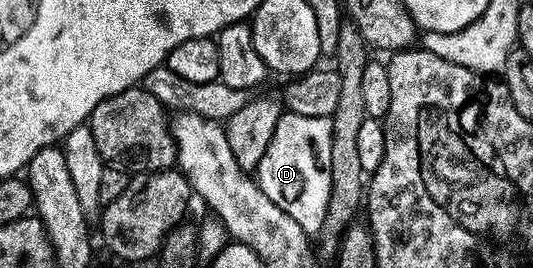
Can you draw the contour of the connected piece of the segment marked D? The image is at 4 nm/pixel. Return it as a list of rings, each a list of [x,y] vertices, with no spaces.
[[[285,112],[275,128],[275,140],[271,140],[271,148],[267,148],[267,156],[261,161],[259,185],[262,192],[271,196],[271,200],[306,232],[320,231],[329,211],[333,191],[333,174],[329,170],[332,143],[330,119],[304,118]]]

